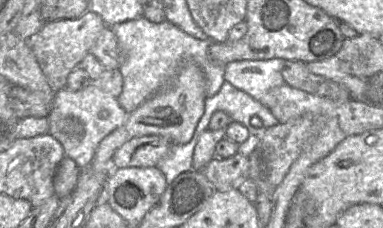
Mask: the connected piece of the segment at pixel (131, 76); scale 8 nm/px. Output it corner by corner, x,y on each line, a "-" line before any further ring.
139,17
109,27
117,38
122,55
119,70
123,77
123,88
117,101
128,114
165,88
187,63
194,63
203,70
206,78
206,93
209,97
215,95
225,81
225,64
215,62
209,57
209,47
213,43
211,39
197,39
167,19
154,23
145,17

